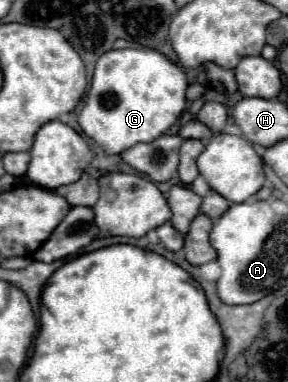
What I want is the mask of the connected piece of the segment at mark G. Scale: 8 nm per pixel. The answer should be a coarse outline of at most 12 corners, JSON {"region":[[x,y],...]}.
{"region":[[157,50],[95,64],[81,130],[107,154],[183,114],[183,70]]}

